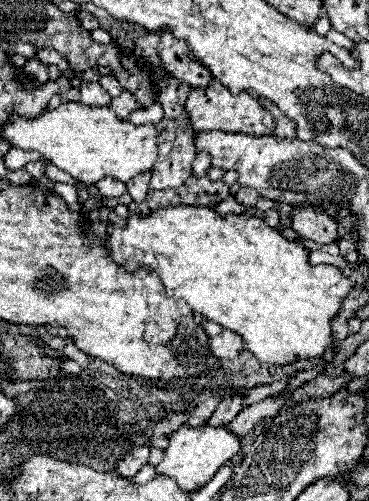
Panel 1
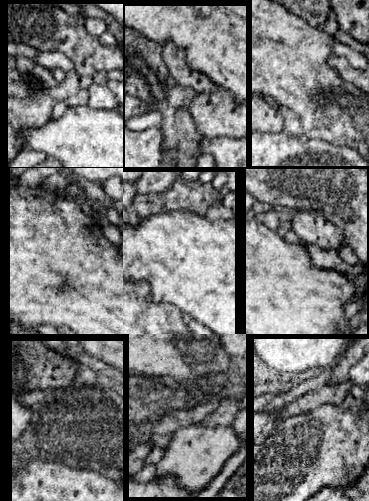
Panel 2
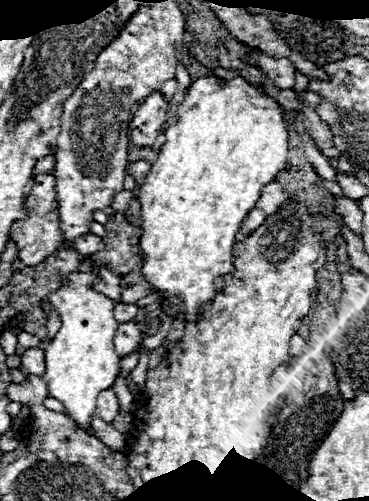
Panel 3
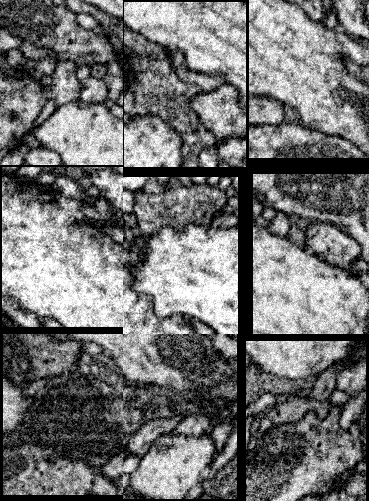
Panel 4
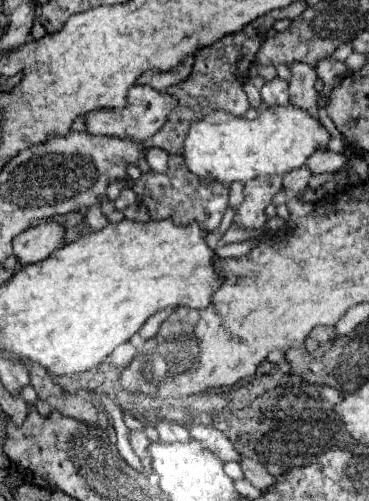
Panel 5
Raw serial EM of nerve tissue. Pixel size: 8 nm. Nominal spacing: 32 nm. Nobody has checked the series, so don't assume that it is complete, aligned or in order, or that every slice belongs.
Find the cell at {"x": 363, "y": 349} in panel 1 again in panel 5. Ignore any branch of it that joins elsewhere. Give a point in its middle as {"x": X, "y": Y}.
{"x": 14, "y": 376}

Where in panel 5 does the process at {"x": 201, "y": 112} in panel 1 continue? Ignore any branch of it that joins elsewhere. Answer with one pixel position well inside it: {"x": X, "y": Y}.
{"x": 146, "y": 111}

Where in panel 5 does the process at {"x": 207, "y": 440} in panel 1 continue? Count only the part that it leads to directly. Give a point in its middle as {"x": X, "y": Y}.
{"x": 196, "y": 484}

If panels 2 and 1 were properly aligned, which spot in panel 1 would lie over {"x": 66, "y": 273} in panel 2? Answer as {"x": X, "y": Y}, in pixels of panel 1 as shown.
{"x": 57, "y": 273}

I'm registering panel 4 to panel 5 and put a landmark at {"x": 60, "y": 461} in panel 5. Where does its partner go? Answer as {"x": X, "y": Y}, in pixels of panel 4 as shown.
{"x": 304, "y": 468}

